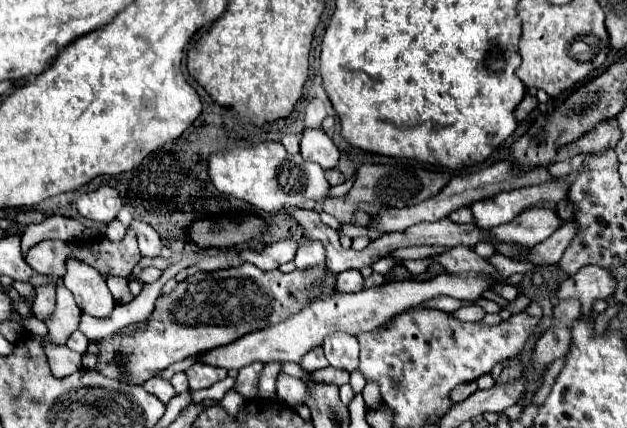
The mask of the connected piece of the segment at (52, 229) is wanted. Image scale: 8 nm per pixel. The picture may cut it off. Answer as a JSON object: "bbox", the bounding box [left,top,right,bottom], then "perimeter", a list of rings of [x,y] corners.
{"bbox":[21,215,85,255],"perimeter":[[[53,215],[47,217],[38,224],[30,225],[21,235],[21,248],[23,255],[30,250],[30,247],[43,240],[59,239],[70,242],[80,237],[85,230],[85,225],[78,219]]]}

